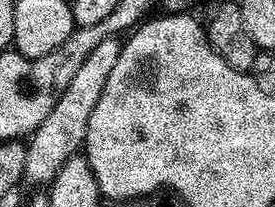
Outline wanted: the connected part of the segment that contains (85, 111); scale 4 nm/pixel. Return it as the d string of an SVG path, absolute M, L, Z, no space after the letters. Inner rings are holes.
M117 36L101 40L77 69L77 74L69 81L48 117L29 135L24 171L25 180L31 181L34 187L42 187L53 181L60 167L64 167L64 163L68 163L68 159L85 146L92 107L96 107L96 102L100 100L100 91L104 91L104 83L108 83L108 75L116 59L120 59L121 50L122 41Z

